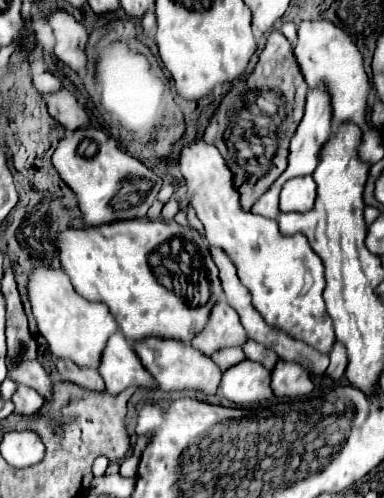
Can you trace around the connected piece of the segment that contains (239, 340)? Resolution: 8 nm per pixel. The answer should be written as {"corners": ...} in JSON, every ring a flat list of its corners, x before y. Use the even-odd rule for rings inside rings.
{"corners":[[217,301,209,313,207,327,197,333,191,341,191,345,205,355,211,355,213,351,229,345,243,345,247,339,247,333,237,317,237,311,229,307,227,301]]}

